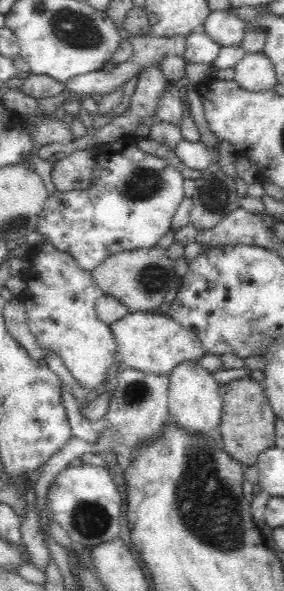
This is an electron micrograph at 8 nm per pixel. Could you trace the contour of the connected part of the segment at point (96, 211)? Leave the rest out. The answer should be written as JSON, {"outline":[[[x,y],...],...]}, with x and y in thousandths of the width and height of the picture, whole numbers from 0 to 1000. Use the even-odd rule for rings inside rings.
{"outline":[[[486,230],[338,245],[335,311],[310,323],[173,330],[123,389],[208,426],[236,428],[306,460],[391,431],[549,415],[588,391],[648,337],[648,301],[592,271],[482,250]]]}

